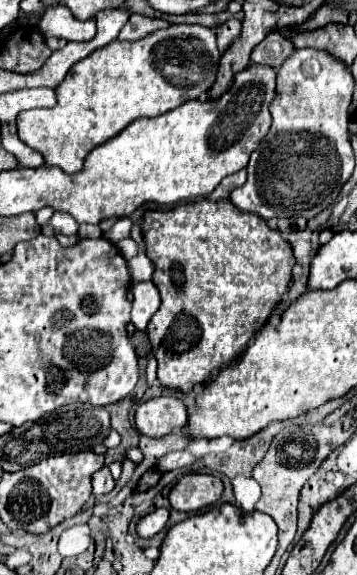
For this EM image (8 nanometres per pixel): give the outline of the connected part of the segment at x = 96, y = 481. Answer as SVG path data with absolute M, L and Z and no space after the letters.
M104 465L102 469L98 469L98 473L94 473L94 477L92 477L92 489L94 489L94 495L104 495L104 493L110 493L114 489L114 479L110 475L108 465Z

